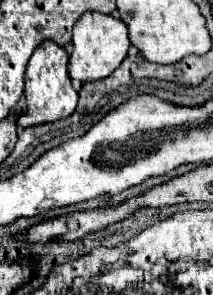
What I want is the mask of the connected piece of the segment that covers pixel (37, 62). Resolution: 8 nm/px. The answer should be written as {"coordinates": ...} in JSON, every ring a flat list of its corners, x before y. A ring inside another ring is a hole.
{"coordinates":[[45,41,37,47,37,51,31,55,25,71,25,97,27,97,27,111,17,117,17,125,31,127,41,123,51,123,69,117,77,107,77,91,71,87,71,79,67,73,67,51,53,43]]}

